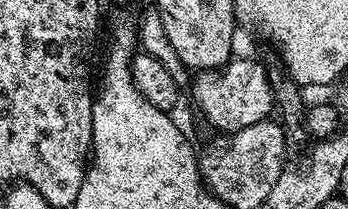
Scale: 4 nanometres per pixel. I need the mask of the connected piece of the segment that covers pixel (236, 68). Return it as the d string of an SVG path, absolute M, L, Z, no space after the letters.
M234 57L219 70L203 70L193 82L193 98L201 114L217 130L234 132L248 125L259 124L267 118L265 110L273 110L275 99L273 87L267 77L266 67L253 58Z

